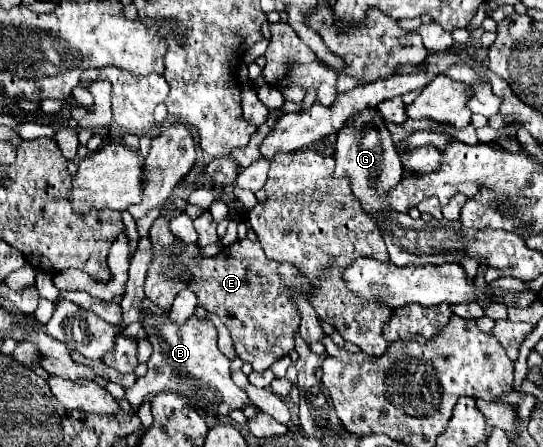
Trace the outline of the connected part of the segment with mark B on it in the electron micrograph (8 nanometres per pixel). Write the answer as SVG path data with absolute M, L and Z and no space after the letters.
M144 299L140 321L148 333L154 353L148 359L148 373L138 377L138 381L126 389L128 403L138 411L144 397L158 395L162 391L174 391L186 397L188 403L198 407L198 411L204 415L228 415L236 409L252 405L246 391L238 389L230 377L230 359L216 345L216 327L210 321L198 321L196 317L190 317L184 325L166 323L164 315L166 313L162 309Z

